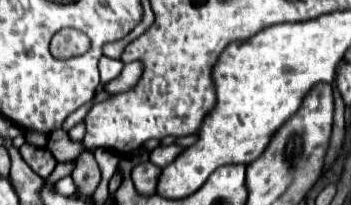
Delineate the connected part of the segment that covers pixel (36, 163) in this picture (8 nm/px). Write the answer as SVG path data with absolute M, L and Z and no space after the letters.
M26 142L19 151L24 161L44 180L53 173L57 161L47 149L37 148Z

